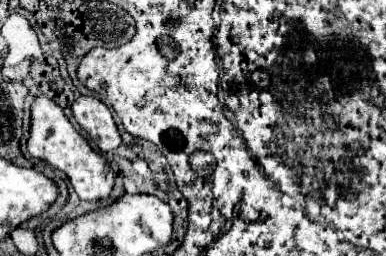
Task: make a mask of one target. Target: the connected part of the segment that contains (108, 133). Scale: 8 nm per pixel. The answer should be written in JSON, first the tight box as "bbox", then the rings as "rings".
{"bbox":[72,95,122,153],"rings":[[[80,95],[72,103],[72,113],[78,125],[90,135],[102,153],[114,151],[122,143],[112,113],[100,99]]]}

